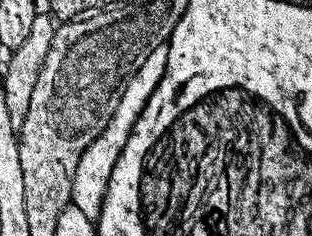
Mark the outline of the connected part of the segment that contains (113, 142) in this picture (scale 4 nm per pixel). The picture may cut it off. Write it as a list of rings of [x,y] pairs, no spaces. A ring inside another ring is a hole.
[[[166,46],[153,48],[149,57],[145,57],[145,65],[141,65],[137,74],[127,80],[127,88],[123,91],[121,101],[117,101],[117,109],[113,109],[113,117],[109,117],[109,125],[105,125],[105,129],[101,129],[99,136],[87,146],[85,153],[81,153],[81,161],[77,161],[77,169],[73,173],[70,206],[81,209],[85,217],[98,220],[109,185],[109,177],[113,173],[113,165],[117,165],[117,157],[121,157],[121,149],[125,149],[125,141],[129,141],[137,117],[141,117],[149,97],[157,89],[165,73],[166,64]]]

